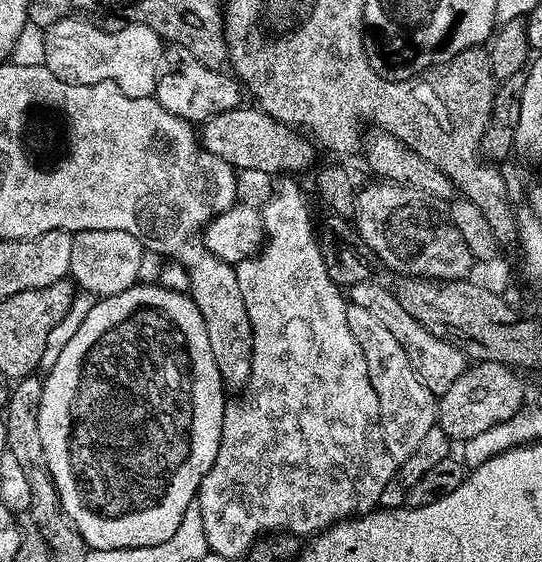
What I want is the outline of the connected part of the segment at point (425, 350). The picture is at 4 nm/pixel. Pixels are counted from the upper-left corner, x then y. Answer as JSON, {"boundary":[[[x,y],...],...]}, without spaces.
{"boundary":[[[370,279],[350,285],[350,303],[369,310],[369,314],[373,314],[373,318],[377,318],[377,322],[381,322],[381,326],[385,326],[385,330],[389,330],[389,334],[393,334],[397,342],[401,342],[405,354],[409,354],[413,370],[423,379],[423,385],[430,392],[441,394],[449,390],[449,386],[453,386],[453,382],[457,382],[457,378],[461,378],[463,372],[467,371],[468,356],[457,345],[437,338],[432,332],[425,330],[425,326],[421,326],[421,322],[417,322],[417,318],[413,318],[413,314],[409,314],[409,310],[405,310],[401,302],[397,302],[386,283],[375,283],[374,279]]]}

